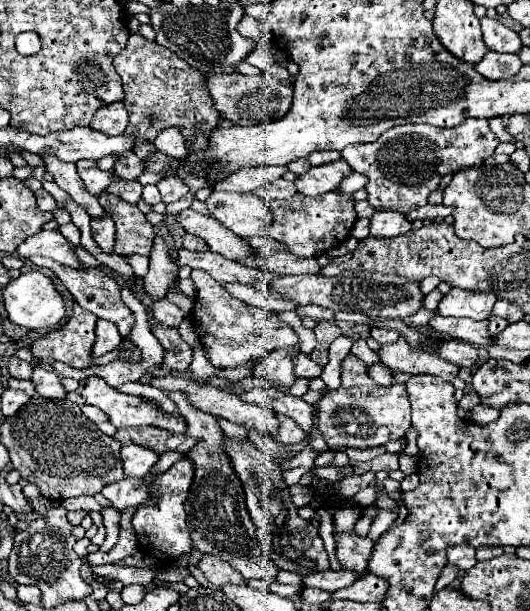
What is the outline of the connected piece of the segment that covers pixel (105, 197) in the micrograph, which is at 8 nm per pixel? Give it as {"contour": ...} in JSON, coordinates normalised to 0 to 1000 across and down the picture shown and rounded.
{"contour":[[[202,314],[187,318],[187,334],[209,350],[221,370],[213,416],[281,419],[292,373],[277,363],[274,350],[266,350],[266,344],[255,334],[243,334]]]}

